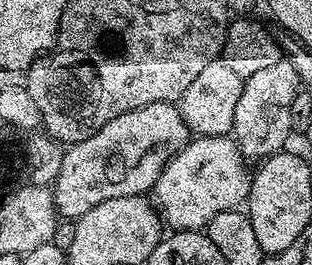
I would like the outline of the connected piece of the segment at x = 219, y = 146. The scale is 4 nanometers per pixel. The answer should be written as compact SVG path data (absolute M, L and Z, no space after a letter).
M197 137L168 162L150 191L151 201L173 231L203 231L218 212L235 210L247 199L252 179L244 164L246 158L231 137Z

